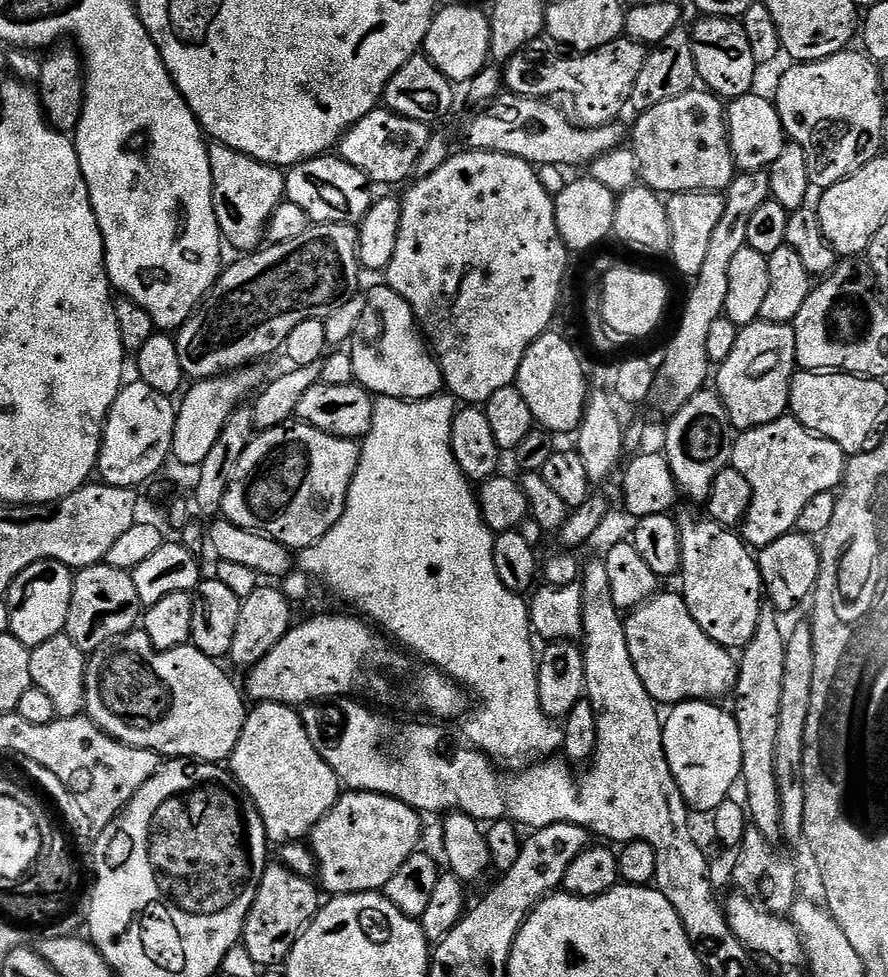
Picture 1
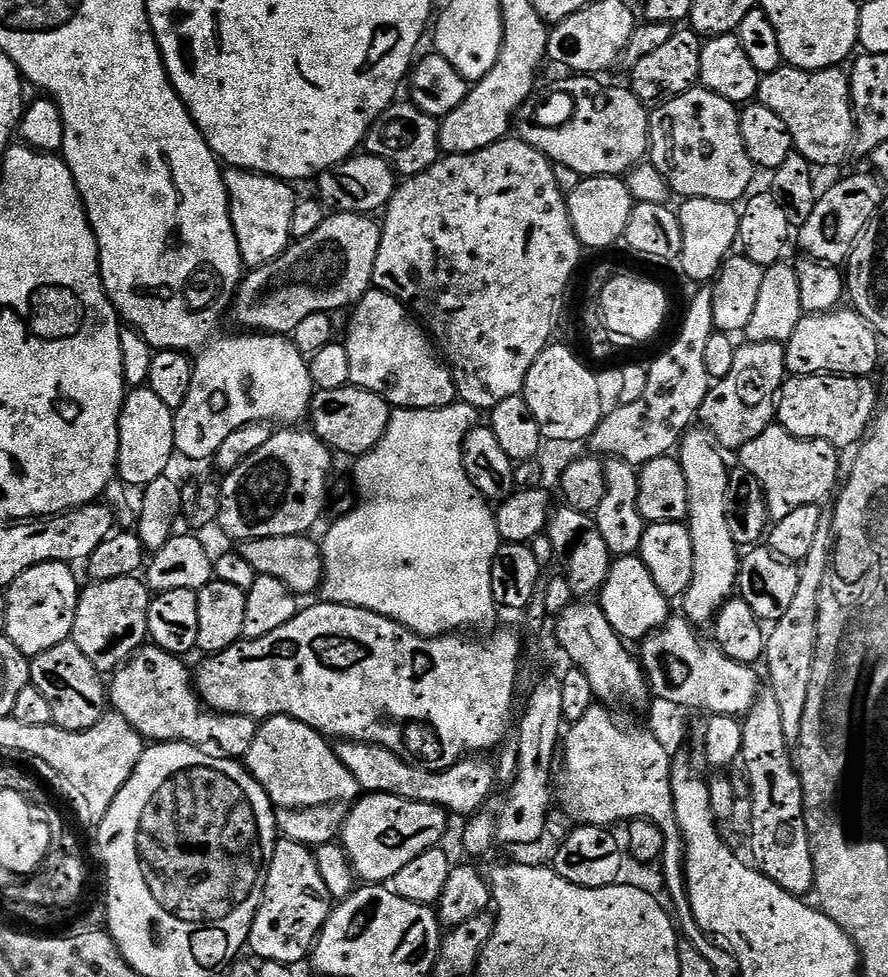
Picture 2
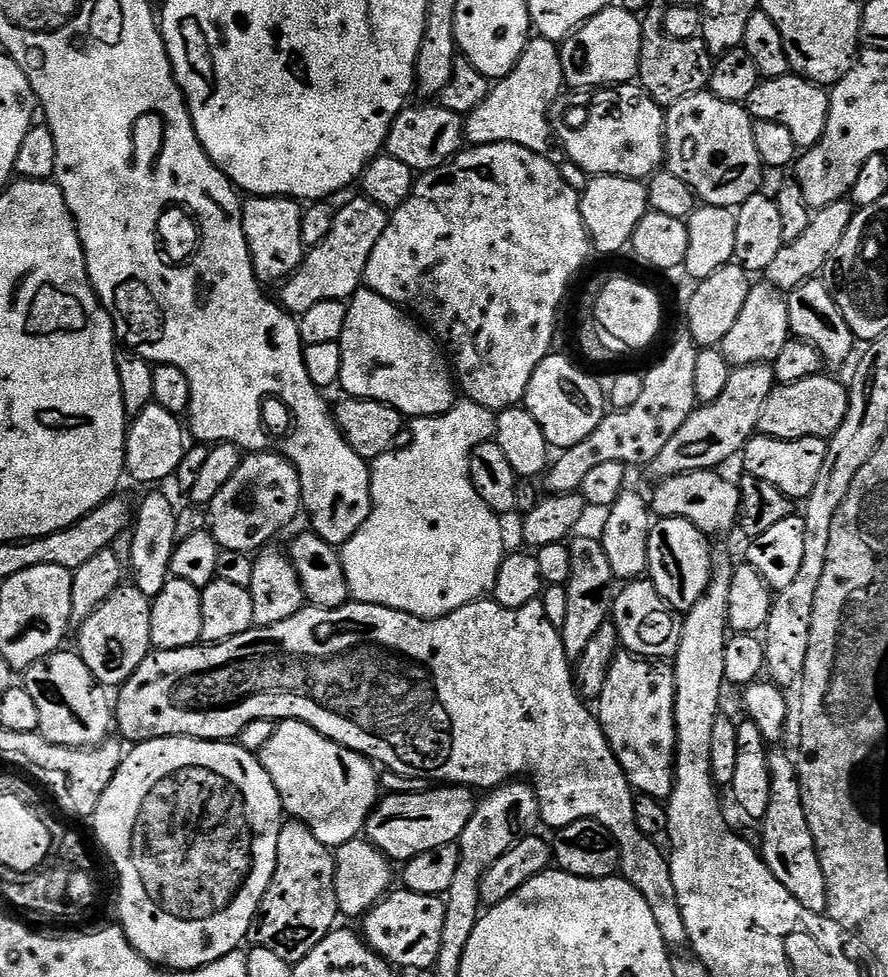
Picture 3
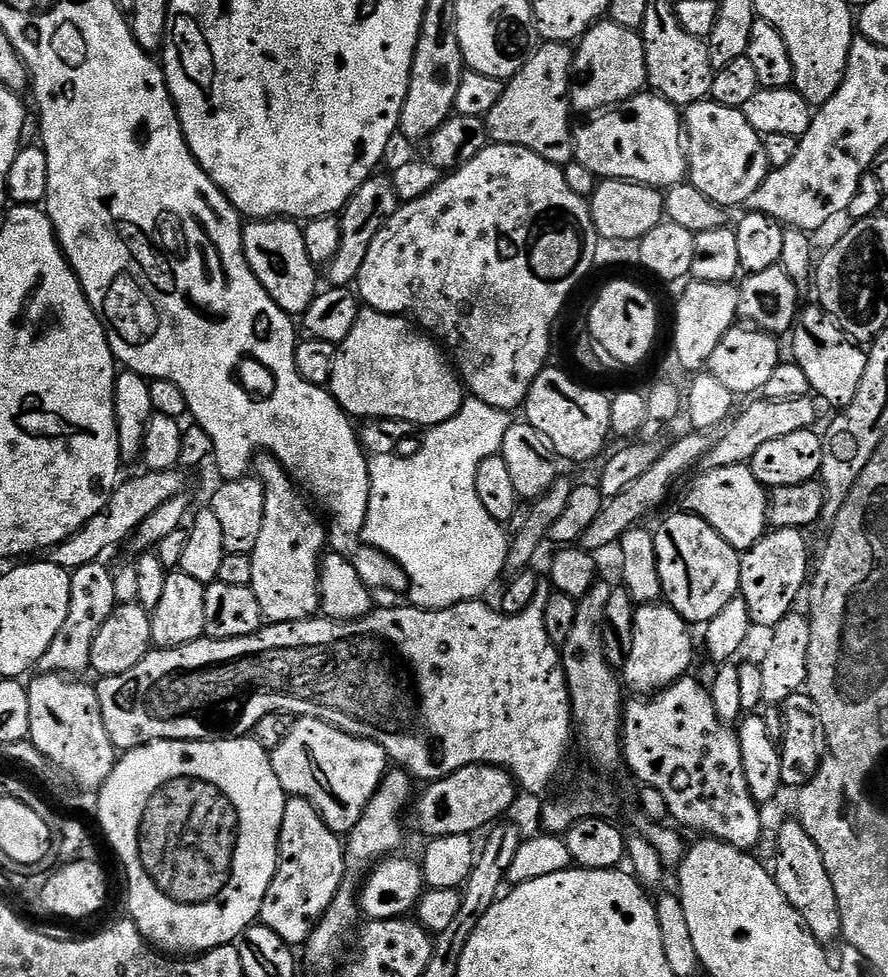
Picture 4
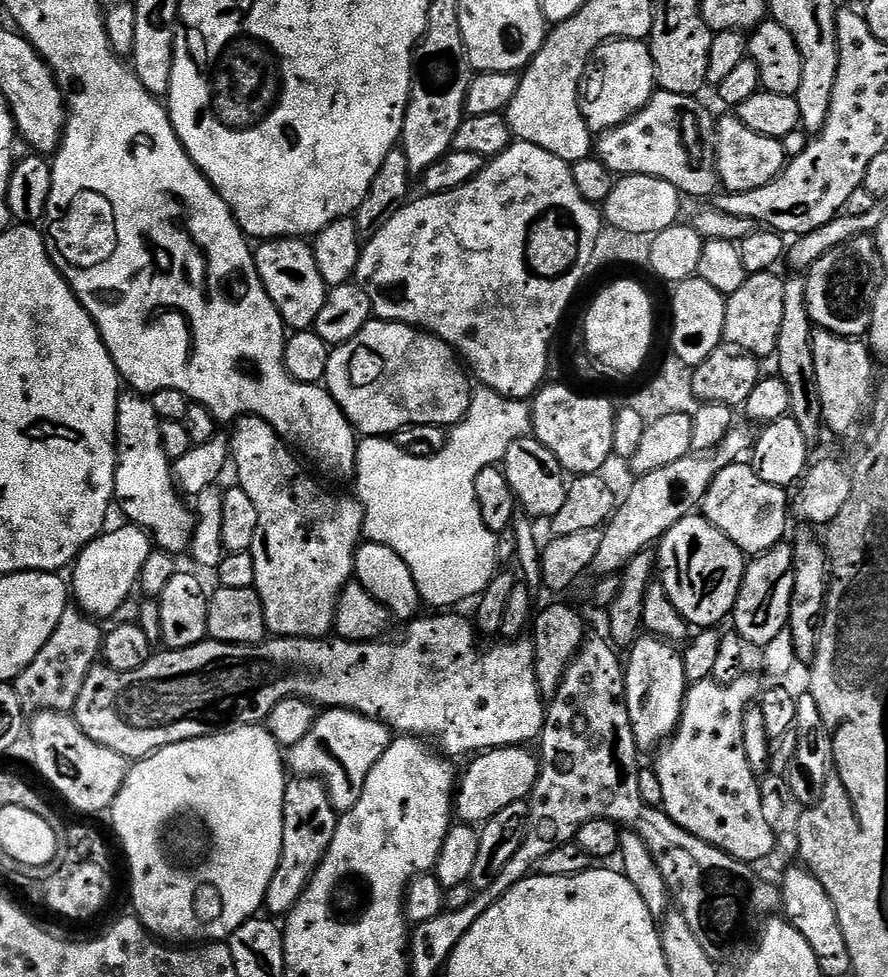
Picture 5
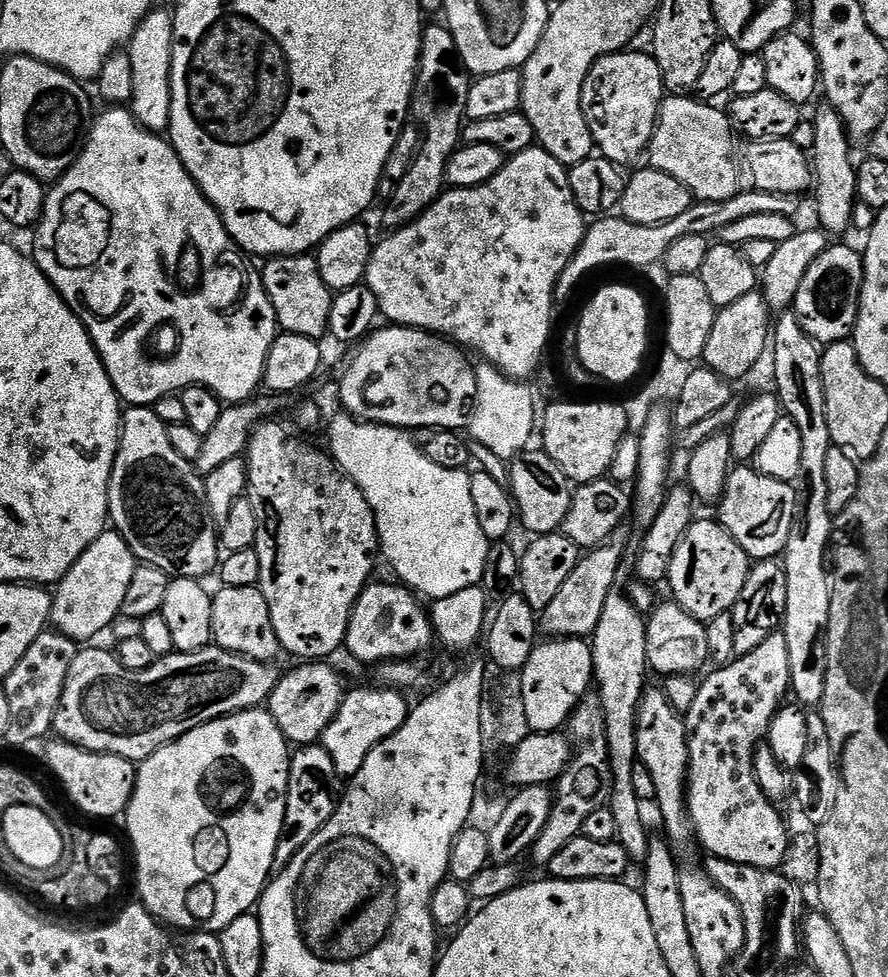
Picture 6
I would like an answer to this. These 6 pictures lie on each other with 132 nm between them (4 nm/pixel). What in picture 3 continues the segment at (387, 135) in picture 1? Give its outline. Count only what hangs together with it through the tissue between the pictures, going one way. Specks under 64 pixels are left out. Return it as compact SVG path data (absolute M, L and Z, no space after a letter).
M424 102L421 108L406 106L392 119L386 141L387 155L406 162L413 173L423 174L441 168L449 160L459 156L465 147L465 117L454 110L446 110L436 102Z

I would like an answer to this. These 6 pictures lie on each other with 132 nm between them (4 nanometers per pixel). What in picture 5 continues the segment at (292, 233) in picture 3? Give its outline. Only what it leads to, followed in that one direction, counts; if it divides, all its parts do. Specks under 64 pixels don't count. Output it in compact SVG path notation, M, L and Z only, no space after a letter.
M284 236L281 240L265 240L257 243L254 248L258 278L270 294L278 314L284 319L285 325L292 330L308 330L315 325L318 314L322 310L322 302L328 297L328 285L325 284L322 274L318 274L318 262L312 253L312 244L304 238Z

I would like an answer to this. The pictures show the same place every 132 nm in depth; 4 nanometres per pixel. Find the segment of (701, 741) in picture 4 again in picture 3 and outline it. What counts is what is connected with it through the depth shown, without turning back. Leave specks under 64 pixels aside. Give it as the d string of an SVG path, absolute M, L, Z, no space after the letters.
M618 654L610 666L606 686L598 701L598 719L626 778L637 793L667 801L674 783L676 763L676 669L671 663L657 662L652 658L641 658L631 654Z

